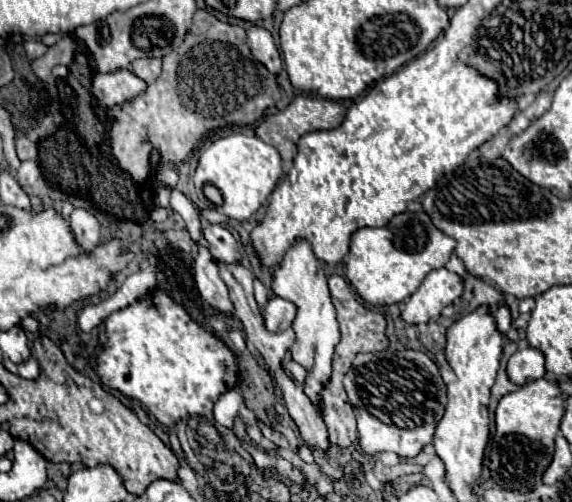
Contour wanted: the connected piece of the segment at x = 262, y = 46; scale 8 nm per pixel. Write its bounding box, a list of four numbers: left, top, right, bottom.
[247,27,283,75]

